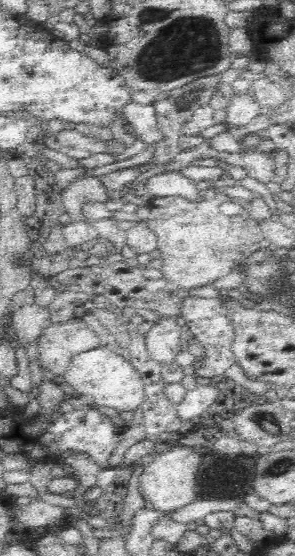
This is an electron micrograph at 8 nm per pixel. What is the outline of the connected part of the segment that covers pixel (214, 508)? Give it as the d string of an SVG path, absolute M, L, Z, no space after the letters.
M197 498L184 508L169 514L169 518L174 522L187 525L204 520L205 516L211 512L234 512L242 502L244 502L243 498L227 498L227 500L200 500Z

